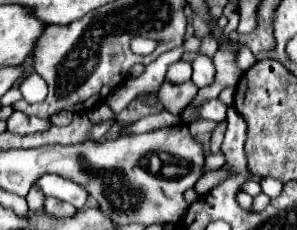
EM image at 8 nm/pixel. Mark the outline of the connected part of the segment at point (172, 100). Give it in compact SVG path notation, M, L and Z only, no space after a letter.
M164 82L158 92L158 98L160 98L164 110L168 110L174 116L182 116L180 112L184 112L184 108L190 104L190 100L194 98L196 92L198 92L198 88L192 82L184 82L184 84Z

